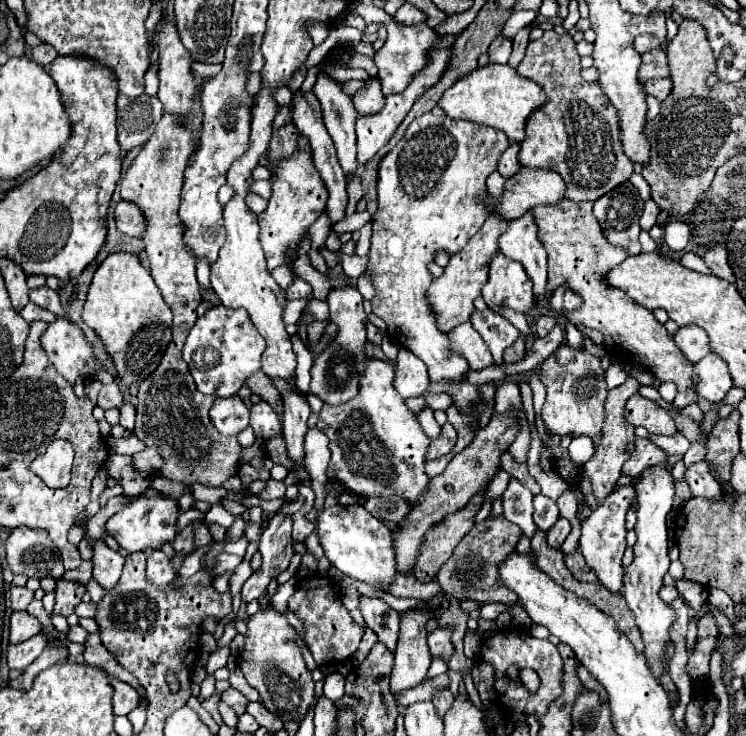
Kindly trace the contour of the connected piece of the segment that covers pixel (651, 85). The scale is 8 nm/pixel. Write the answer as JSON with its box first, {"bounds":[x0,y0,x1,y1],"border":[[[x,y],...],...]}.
{"bounds":[643,79,671,101],"border":[[[649,79],[645,85],[643,85],[643,91],[647,95],[653,95],[657,97],[659,101],[663,101],[669,93],[671,93],[671,81],[669,79]]]}

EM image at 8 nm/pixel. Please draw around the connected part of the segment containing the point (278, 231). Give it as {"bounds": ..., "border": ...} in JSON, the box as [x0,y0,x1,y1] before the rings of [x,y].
{"bounds":[257,137,327,271],"border":[[[299,137],[299,149],[293,153],[293,157],[277,165],[277,171],[271,175],[271,187],[273,187],[273,195],[269,199],[269,205],[263,213],[257,215],[261,225],[261,245],[267,259],[267,271],[273,271],[279,265],[291,265],[295,261],[291,249],[301,243],[311,223],[317,221],[317,217],[323,213],[327,203],[325,183],[321,181],[311,161],[309,141],[305,137]]]}

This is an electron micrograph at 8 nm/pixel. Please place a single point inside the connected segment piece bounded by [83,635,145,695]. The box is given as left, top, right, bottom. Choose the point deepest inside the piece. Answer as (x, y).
(95, 654)

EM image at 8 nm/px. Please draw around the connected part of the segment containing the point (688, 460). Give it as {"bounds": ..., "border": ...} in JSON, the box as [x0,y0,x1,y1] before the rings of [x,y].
{"bounds":[683,443,705,469],"border":[[[693,443],[693,445],[689,447],[689,451],[683,455],[685,469],[689,469],[689,467],[691,467],[691,465],[695,465],[697,461],[705,459],[705,451],[701,451],[701,449],[705,449],[705,445],[701,445],[701,443]]]}

